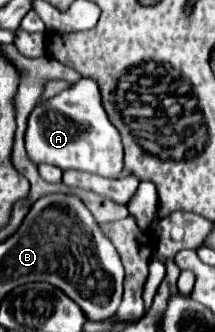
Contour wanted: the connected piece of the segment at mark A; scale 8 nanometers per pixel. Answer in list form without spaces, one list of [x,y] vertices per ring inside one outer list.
[[[80,79],[44,105],[36,105],[28,119],[26,151],[36,163],[50,163],[66,169],[80,169],[102,177],[116,177],[122,171],[122,137],[110,123],[96,81]]]

